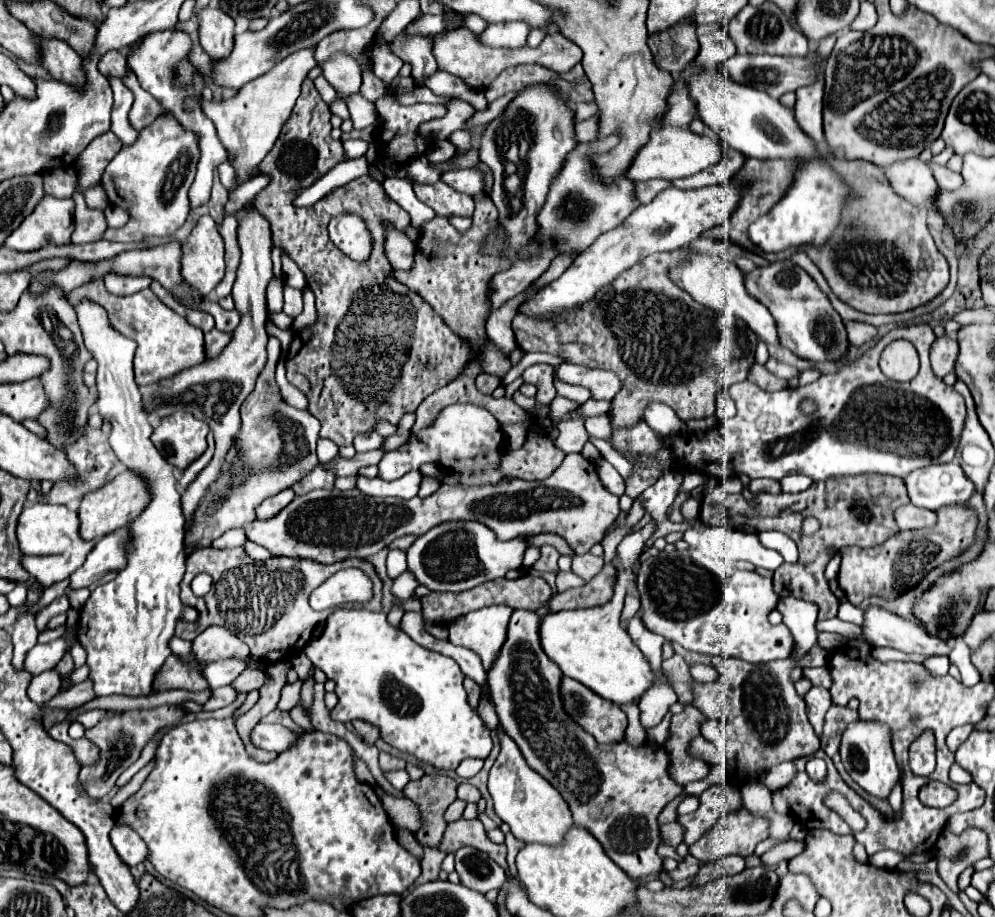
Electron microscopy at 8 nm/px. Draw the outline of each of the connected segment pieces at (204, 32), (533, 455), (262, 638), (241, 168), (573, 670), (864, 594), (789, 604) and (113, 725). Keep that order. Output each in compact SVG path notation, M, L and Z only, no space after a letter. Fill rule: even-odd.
M204 8L198 14L198 26L200 44L214 62L230 56L234 44L234 20L228 14L222 10Z
M530 422L526 444L520 450L512 450L508 458L500 458L500 470L522 480L544 480L560 466L564 456L538 430L536 422Z
M242 548L194 550L186 558L186 574L180 584L180 598L184 606L194 606L200 612L200 618L194 624L178 620L176 636L180 636L182 640L194 640L202 630L218 624L238 636L244 644L248 644L252 656L256 656L258 660L264 660L266 664L290 662L312 640L312 632L320 624L320 620L326 620L332 614L332 610L316 612L314 608L310 608L308 596L334 572L350 566L356 566L356 558L346 558L334 564L320 564L316 560L272 556L266 562L256 562L244 558ZM200 572L208 572L214 582L212 590L206 596L196 598L190 590L190 582Z
M312 48L294 52L292 56L286 56L280 64L276 64L270 72L264 76L244 84L240 92L236 92L234 98L222 100L222 102L206 102L202 100L204 114L214 122L220 142L224 144L226 152L232 156L230 164L236 170L236 186L242 186L244 182L252 180L256 176L256 168L268 156L274 142L280 136L282 126L288 120L288 114L294 108L296 98L300 96L300 84L306 78L308 70L316 66Z
M652 518L646 526L642 526L636 532L626 534L626 538L618 544L616 548L616 584L614 584L614 594L608 604L594 606L594 608L584 608L584 610L564 610L564 612L554 612L546 614L540 624L540 642L548 658L552 658L564 676L570 676L584 686L588 686L592 692L598 696L624 706L640 700L644 692L654 686L656 680L672 684L672 678L660 670L654 672L644 654L632 644L626 628L620 626L620 612L624 606L626 592L634 586L634 574L632 566L638 562L638 556L642 554L648 538L656 530L656 520Z
M946 506L940 508L936 514L938 514L936 528L898 532L888 542L866 550L858 546L842 548L842 566L838 572L838 584L854 606L860 606L860 602L872 594L892 600L898 592L902 592L910 584L916 584L928 570L964 552L972 544L976 532L974 510L968 510L966 506Z
M780 598L778 606L780 614L784 616L784 624L790 628L792 636L796 638L796 652L792 652L790 660L800 660L808 654L808 648L816 644L816 614L818 606L812 602L796 600L796 598Z
M160 706L160 708L152 708L152 710L124 712L110 720L102 720L98 726L86 730L86 738L96 742L102 750L98 764L84 766L80 770L80 782L82 782L84 790L88 792L88 796L98 798L98 800L108 796L108 792L116 784L116 778L130 766L130 762L134 762L140 756L142 748L148 744L148 740L154 736L154 732L158 732L160 728L166 728L166 726L170 728L170 726L180 724L184 716L186 716L186 712L180 710L178 706Z

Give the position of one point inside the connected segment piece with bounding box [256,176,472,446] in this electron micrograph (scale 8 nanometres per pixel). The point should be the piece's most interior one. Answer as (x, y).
(382, 350)

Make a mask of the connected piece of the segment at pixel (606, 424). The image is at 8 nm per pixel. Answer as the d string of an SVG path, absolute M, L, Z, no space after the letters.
M604 414L604 416L592 416L592 418L586 418L586 430L592 438L602 438L606 440L612 432L610 428L610 418Z

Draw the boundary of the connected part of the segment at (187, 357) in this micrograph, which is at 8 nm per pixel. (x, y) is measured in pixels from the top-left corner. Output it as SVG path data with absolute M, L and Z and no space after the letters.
M94 280L90 284L84 284L76 290L72 290L68 294L68 302L74 304L84 296L98 302L100 306L104 306L108 310L112 326L138 344L136 354L134 354L136 384L140 384L140 386L142 384L156 384L158 380L170 378L176 372L182 372L184 368L196 366L196 364L206 360L202 330L192 326L184 316L176 314L166 304L162 304L150 288L136 292L132 296L126 296L126 298L118 298L118 296L112 296L104 288L102 280Z

